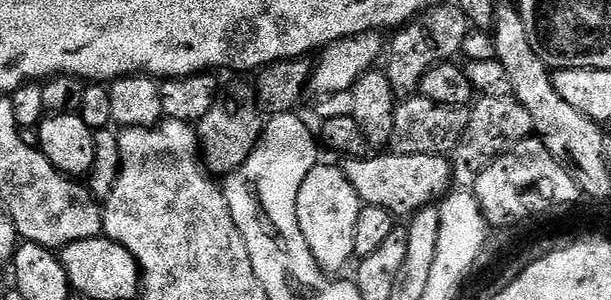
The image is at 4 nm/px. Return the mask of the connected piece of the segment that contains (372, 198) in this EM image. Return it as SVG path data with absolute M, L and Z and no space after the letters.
M376 152L368 157L351 159L346 173L352 187L360 193L361 203L386 208L394 216L411 216L439 203L453 189L452 166L448 160L439 154Z

